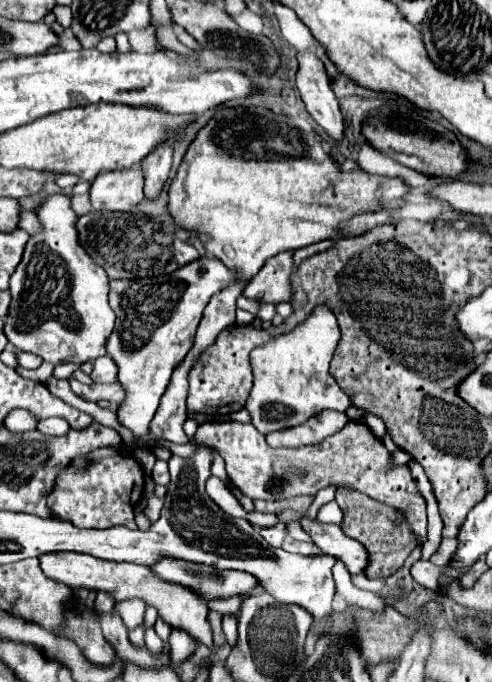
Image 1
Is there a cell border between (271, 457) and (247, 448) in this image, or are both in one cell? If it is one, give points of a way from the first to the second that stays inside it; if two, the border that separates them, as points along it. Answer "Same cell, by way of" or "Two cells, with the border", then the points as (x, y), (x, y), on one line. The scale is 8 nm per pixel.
Same cell, by way of (259, 451)

